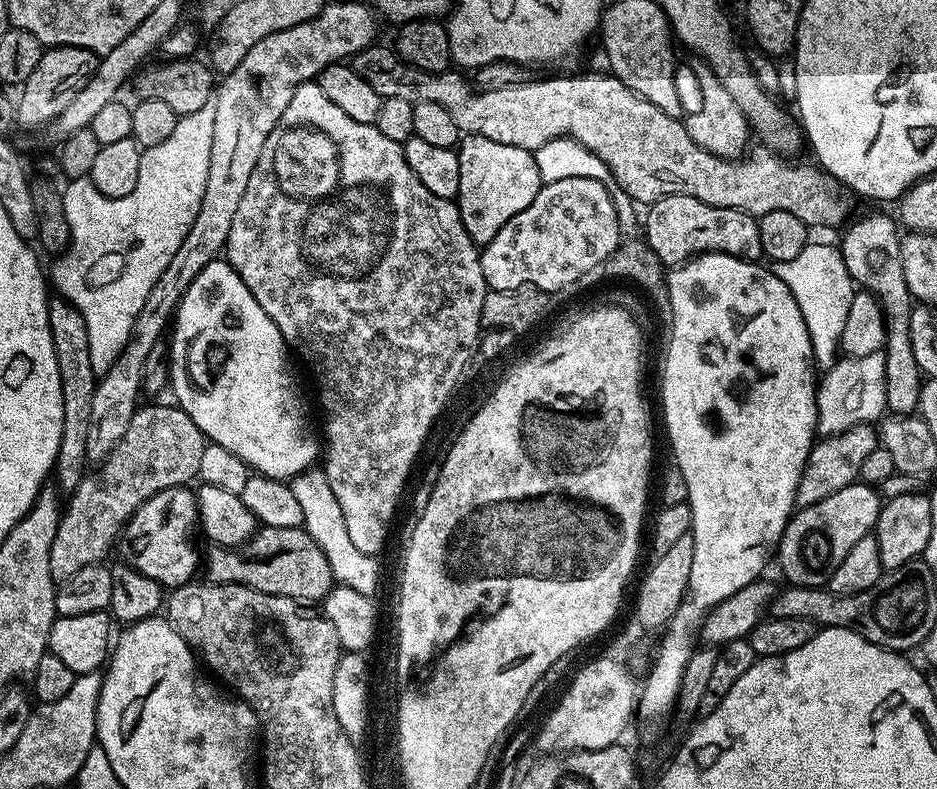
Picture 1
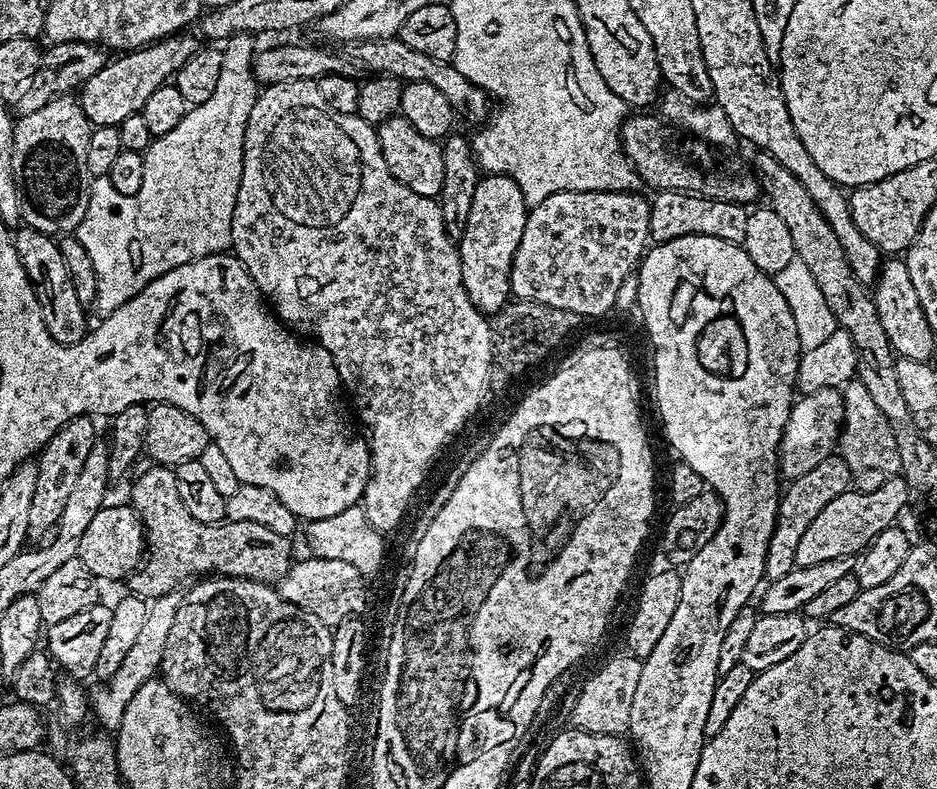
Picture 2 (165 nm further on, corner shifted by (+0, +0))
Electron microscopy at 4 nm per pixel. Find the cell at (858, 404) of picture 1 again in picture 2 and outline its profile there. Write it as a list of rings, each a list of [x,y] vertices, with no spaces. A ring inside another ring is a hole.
[[[832,387],[803,393],[792,405],[790,418],[780,439],[777,452],[777,467],[781,477],[787,481],[798,479],[814,470],[823,458],[833,455],[839,443],[840,430],[843,428],[843,393]]]

